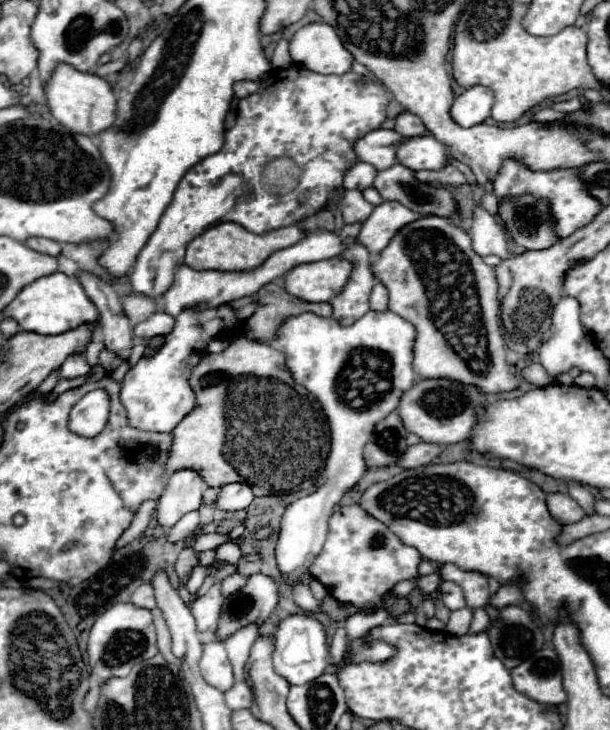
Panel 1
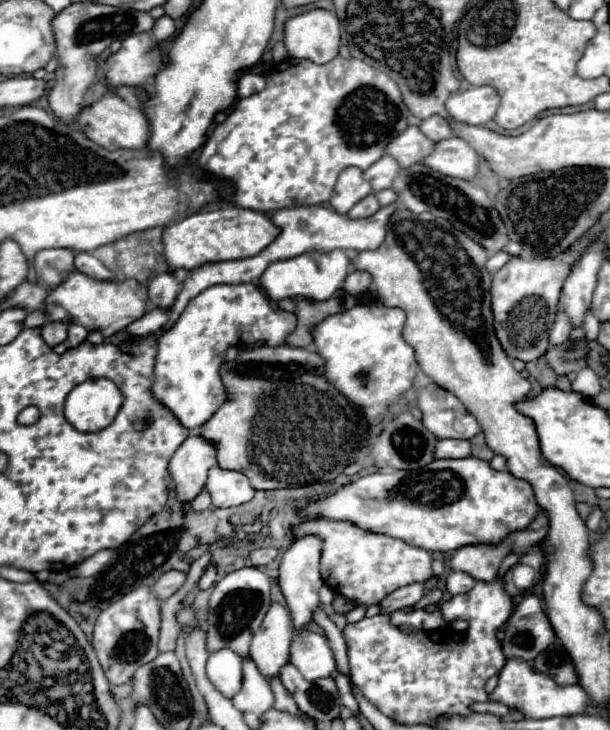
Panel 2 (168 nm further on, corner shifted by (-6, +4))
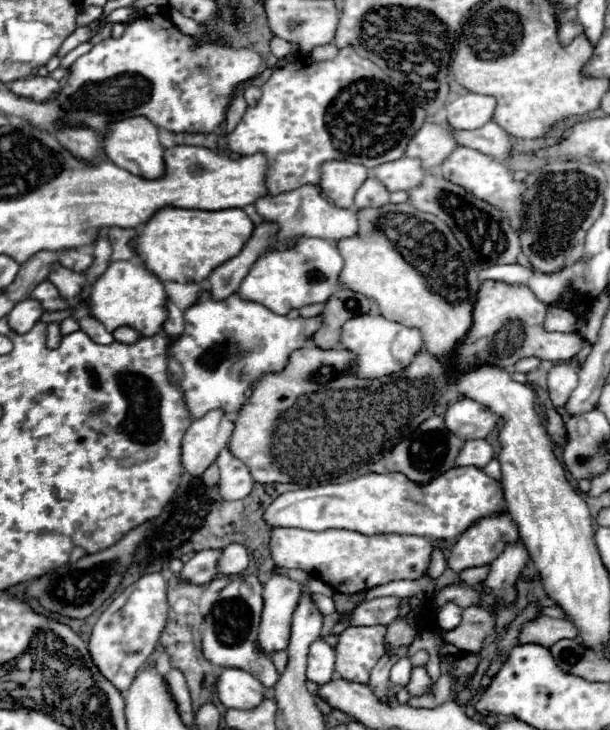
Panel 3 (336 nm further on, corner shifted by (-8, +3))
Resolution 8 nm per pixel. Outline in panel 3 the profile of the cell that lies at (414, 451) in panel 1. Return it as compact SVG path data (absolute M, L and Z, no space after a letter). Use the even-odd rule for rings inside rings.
M474 439L474 441L466 441L456 465L472 465L478 469L484 469L492 459L496 459L494 447L486 441L486 439Z

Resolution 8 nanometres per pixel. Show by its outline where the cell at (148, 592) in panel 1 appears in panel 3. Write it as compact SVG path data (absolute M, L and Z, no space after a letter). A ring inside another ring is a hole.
M208 549L208 551L198 551L182 569L180 577L184 581L196 583L196 585L206 585L214 579L216 571L216 563L220 559L220 549Z

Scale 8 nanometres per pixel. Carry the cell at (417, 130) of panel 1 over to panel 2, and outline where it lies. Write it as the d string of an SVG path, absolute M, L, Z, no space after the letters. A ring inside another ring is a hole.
M430 116L430 118L422 120L422 124L420 124L418 128L420 128L430 140L434 140L434 142L454 136L452 130L450 130L450 126L448 126L448 122L446 122L444 118L440 118L440 116Z

